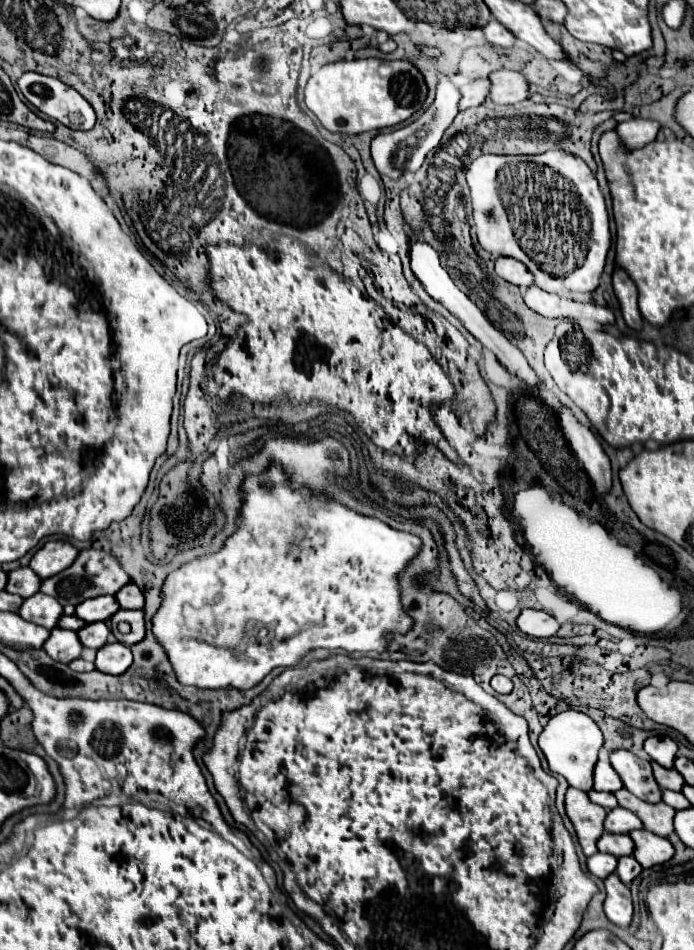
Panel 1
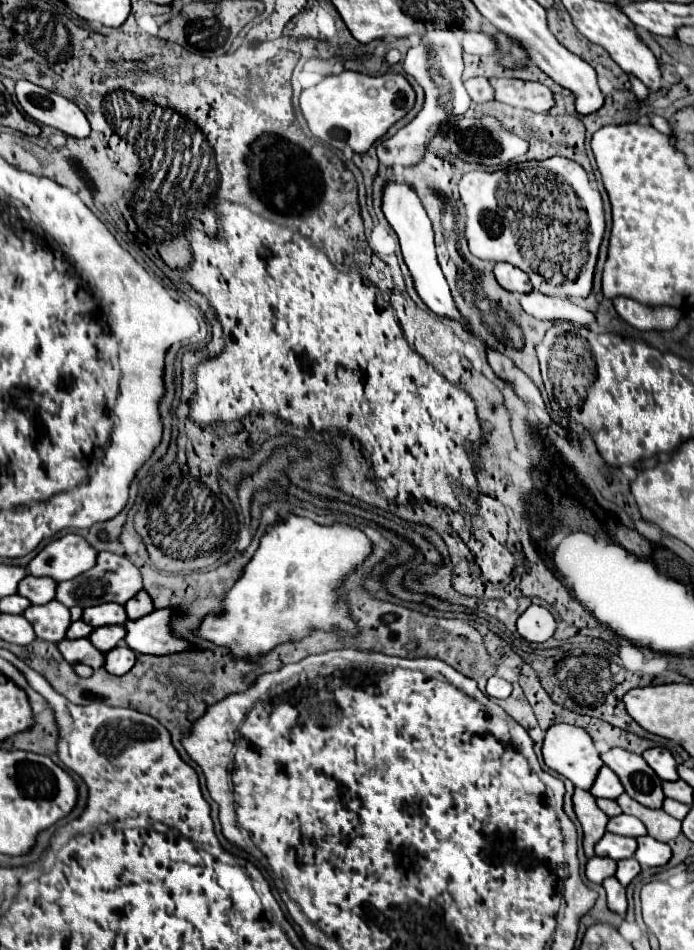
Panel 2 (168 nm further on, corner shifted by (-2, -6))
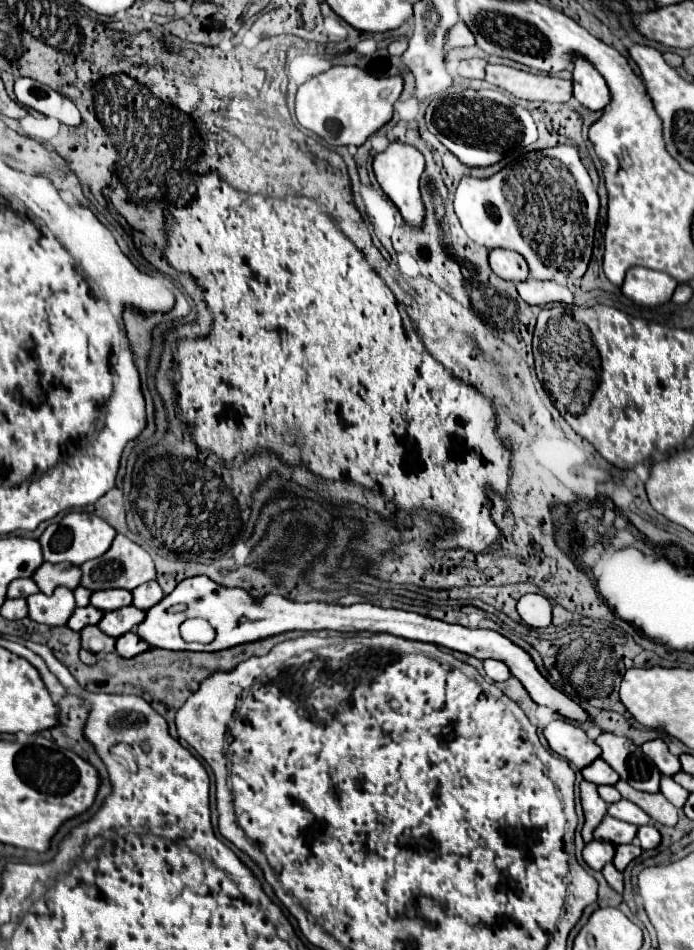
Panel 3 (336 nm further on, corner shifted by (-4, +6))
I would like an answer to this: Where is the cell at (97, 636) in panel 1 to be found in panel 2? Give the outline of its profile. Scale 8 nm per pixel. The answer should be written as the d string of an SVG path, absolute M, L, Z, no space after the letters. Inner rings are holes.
M101 626L101 628L95 628L89 636L91 644L99 650L99 652L109 652L113 650L117 644L121 644L125 636L125 630L123 626Z

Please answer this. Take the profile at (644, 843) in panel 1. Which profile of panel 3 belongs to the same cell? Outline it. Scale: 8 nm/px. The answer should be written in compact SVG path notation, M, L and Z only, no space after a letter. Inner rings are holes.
M651 824L641 826L641 828L637 830L637 838L639 838L639 846L641 846L643 850L651 850L651 848L655 848L655 846L661 842L661 834L659 834L657 828L651 826Z

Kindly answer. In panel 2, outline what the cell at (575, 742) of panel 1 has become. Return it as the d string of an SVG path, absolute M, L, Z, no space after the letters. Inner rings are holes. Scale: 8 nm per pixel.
M553 724L545 734L541 752L543 752L545 764L551 770L569 778L575 784L575 788L581 788L581 790L589 790L593 786L595 776L603 766L603 760L599 758L599 752L593 746L593 738L583 728L573 724Z

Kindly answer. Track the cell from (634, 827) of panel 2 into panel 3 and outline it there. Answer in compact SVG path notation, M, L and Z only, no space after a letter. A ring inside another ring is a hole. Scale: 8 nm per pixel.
M619 800L615 804L609 806L609 814L617 820L623 820L623 822L631 822L635 826L643 826L643 824L651 824L651 818L633 802L629 800Z

